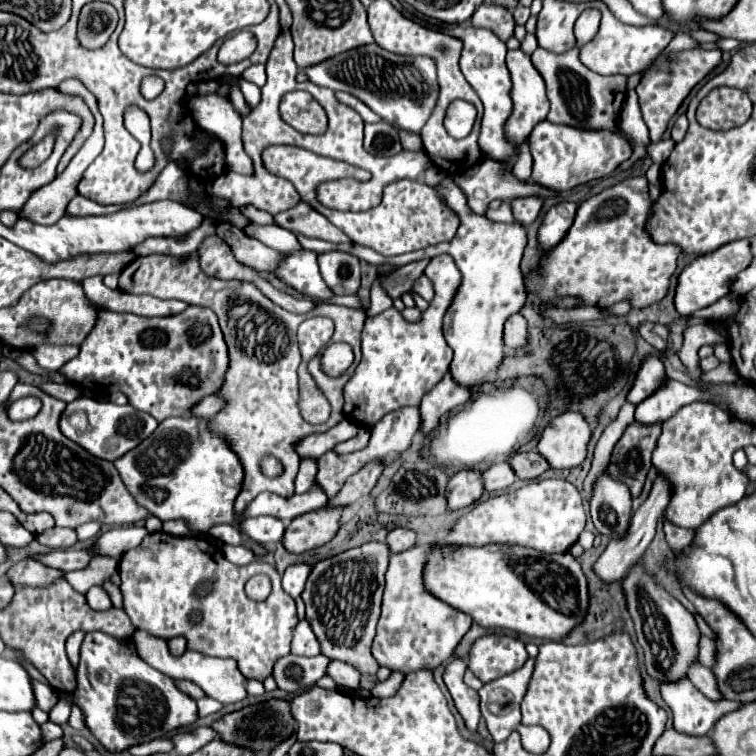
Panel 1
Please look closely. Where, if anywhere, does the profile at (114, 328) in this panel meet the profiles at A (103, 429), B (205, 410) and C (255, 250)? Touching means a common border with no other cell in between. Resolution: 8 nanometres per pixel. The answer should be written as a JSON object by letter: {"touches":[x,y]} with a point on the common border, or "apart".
{"A":{"touches":[144,412]},"B":{"touches":[198,402]},"C":"apart"}

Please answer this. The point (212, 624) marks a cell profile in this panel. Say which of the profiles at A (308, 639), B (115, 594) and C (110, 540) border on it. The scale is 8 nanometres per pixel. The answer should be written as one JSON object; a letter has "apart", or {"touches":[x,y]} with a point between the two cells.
{"A":{"touches":[291,637]},"B":{"touches":[122,596]},"C":{"touches":[134,547]}}

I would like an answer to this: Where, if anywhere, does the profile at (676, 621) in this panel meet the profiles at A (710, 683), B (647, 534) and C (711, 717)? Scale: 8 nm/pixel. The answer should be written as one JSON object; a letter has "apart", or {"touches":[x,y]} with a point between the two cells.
{"A":{"touches":[690,668]},"B":{"touches":[630,567]},"C":{"touches":[674,680]}}

